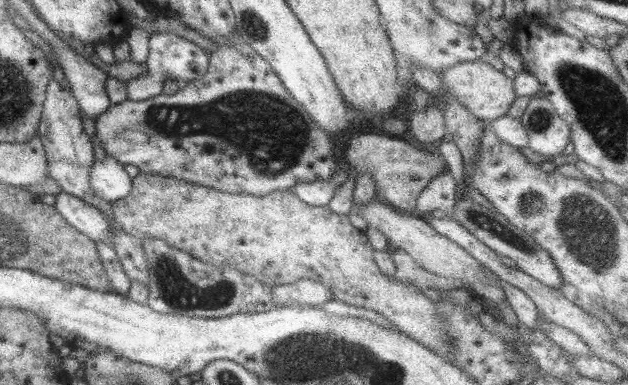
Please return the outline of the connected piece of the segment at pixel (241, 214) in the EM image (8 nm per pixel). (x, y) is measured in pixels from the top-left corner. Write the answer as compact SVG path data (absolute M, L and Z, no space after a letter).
M143 172L138 173L136 177L132 178L131 183L132 190L126 194L126 197L111 203L111 213L112 219L120 225L121 229L140 244L143 243L143 239L158 239L168 243L169 247L176 247L176 249L190 253L190 255L202 262L212 264L212 266L220 266L220 268L222 268L222 266L234 267L238 269L240 273L248 273L248 275L256 277L258 281L262 281L264 284L274 283L274 285L280 285L280 283L294 283L294 281L298 281L298 279L302 279L302 277L318 281L318 283L322 283L322 285L330 288L330 292L334 295L334 297L330 297L330 299L338 300L354 307L370 309L380 314L380 316L386 318L386 320L396 328L396 331L404 333L406 336L410 337L410 339L414 339L414 341L417 341L420 345L423 345L454 365L454 356L456 356L456 353L454 353L454 345L452 345L452 341L446 337L446 330L448 330L446 329L446 323L444 323L444 319L438 315L434 303L432 303L427 295L420 291L420 289L416 289L416 287L406 287L406 285L402 285L400 281L396 281L396 277L386 277L386 275L382 275L382 271L378 269L373 260L373 249L365 233L360 231L360 229L355 229L348 221L346 215L333 212L326 204L321 206L308 205L298 199L294 191L290 189L288 189L288 191L272 191L272 193L266 193L266 195L256 196L248 195L248 193L224 193L224 191L216 191L216 189L212 189L212 187L188 183L183 180L174 179L174 177L163 177L157 174Z

